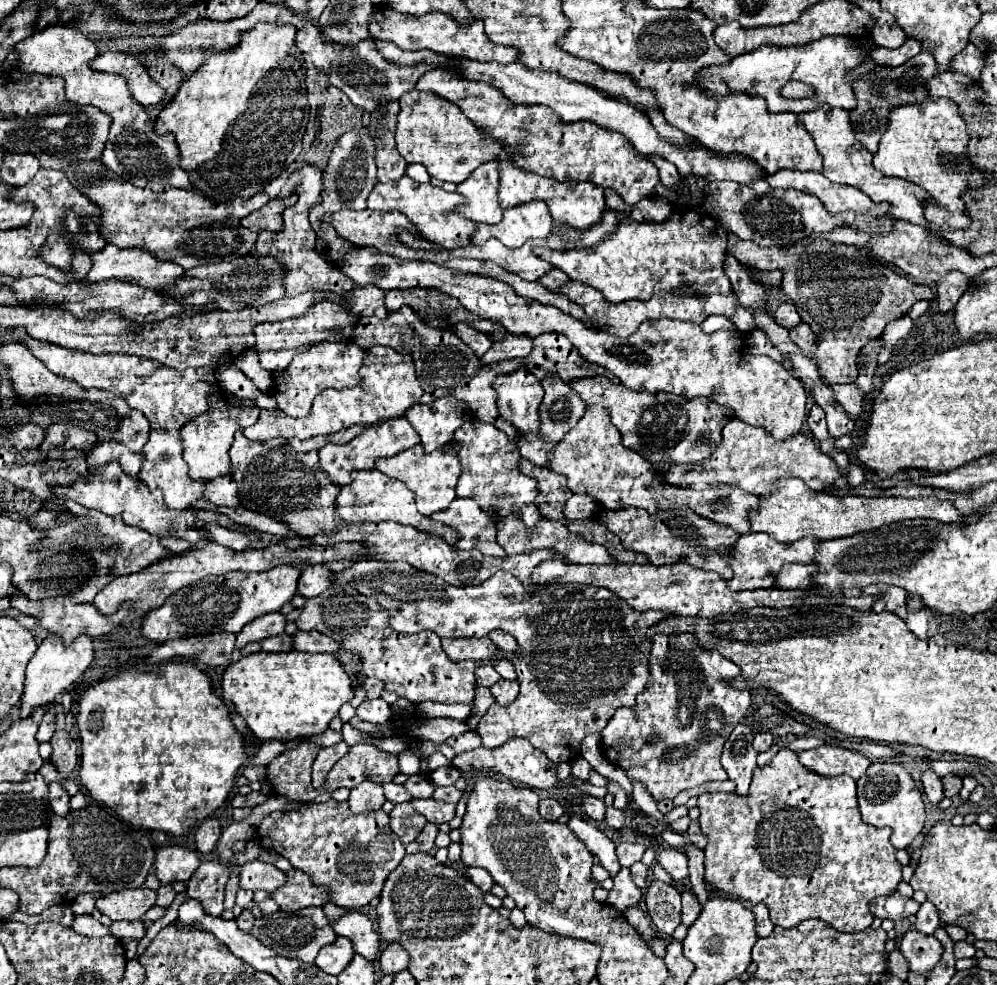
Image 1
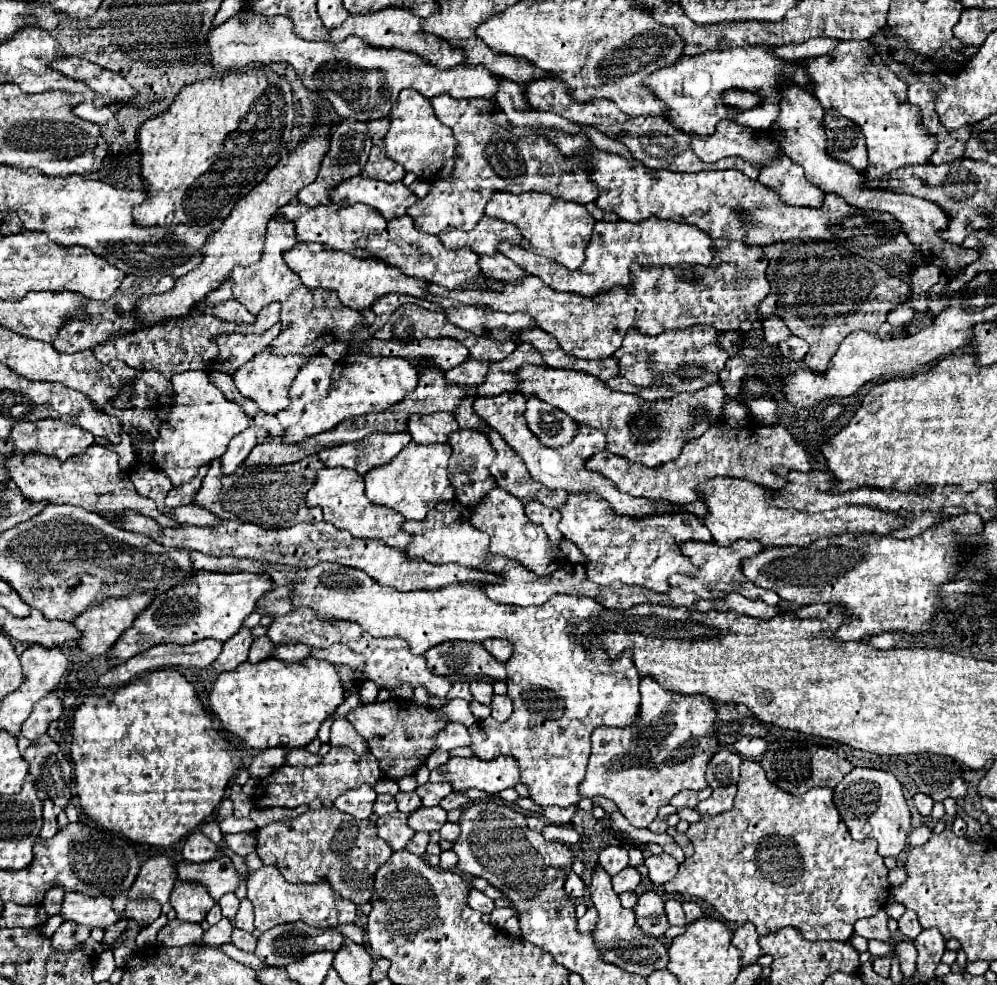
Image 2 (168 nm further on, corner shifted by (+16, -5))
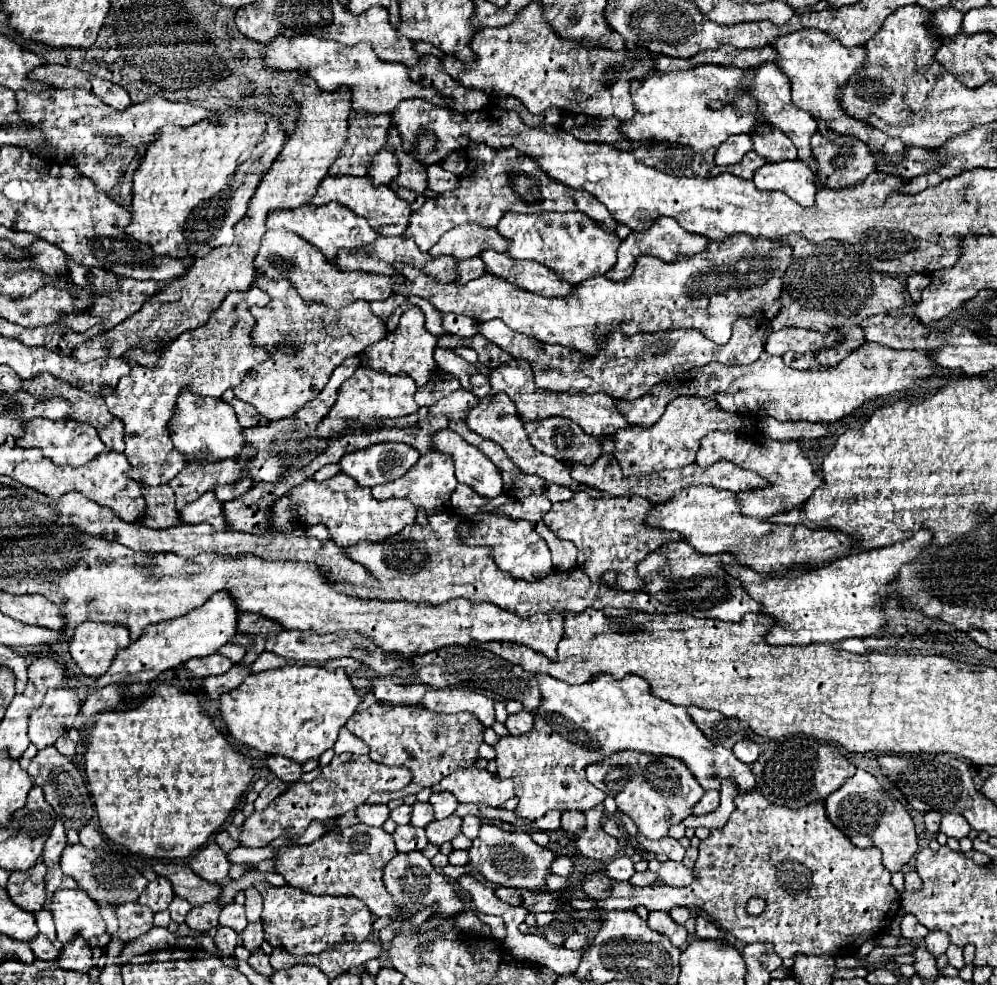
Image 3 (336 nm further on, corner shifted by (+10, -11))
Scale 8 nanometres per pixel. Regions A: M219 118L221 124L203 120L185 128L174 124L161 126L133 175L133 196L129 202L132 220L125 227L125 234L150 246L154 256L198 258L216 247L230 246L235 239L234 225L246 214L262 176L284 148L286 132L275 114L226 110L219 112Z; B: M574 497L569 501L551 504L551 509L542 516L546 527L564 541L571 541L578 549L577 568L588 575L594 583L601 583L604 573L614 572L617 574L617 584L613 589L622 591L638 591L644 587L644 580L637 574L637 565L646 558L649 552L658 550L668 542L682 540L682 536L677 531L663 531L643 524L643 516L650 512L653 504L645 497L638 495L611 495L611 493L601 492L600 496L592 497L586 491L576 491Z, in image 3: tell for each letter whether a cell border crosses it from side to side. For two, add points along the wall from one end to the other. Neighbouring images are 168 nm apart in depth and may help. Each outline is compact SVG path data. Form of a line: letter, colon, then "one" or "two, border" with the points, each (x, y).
A: one
B: one

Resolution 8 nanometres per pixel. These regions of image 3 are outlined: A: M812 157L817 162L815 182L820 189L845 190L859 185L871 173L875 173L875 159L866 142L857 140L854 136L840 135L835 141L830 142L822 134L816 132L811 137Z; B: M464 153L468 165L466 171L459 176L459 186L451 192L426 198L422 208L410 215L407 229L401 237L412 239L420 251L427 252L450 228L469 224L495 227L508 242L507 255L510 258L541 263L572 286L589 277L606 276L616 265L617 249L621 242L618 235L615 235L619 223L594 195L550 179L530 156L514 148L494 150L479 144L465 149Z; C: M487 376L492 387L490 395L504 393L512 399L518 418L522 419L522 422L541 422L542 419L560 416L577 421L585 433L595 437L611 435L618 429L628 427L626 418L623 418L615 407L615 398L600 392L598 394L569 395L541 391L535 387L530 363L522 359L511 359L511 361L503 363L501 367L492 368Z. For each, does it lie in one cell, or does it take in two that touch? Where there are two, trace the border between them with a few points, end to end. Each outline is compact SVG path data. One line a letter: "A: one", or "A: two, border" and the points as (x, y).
A: one
B: two, border (497, 227), (498, 221), (508, 211), (562, 211), (583, 213), (596, 225), (614, 234)
C: one

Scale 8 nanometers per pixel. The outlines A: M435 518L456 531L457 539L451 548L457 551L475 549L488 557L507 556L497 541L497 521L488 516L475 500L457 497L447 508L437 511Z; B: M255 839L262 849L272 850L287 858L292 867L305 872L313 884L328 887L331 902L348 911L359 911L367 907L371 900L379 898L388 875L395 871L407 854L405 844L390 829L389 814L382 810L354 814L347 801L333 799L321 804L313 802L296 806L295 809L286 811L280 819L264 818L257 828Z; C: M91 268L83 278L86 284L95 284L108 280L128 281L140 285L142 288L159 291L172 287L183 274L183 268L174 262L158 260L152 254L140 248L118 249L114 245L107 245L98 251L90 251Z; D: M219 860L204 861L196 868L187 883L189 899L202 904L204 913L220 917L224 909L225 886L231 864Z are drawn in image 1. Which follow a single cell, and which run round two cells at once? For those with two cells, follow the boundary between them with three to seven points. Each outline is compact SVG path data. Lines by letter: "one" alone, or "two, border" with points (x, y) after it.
A: one
B: one
C: one
D: one

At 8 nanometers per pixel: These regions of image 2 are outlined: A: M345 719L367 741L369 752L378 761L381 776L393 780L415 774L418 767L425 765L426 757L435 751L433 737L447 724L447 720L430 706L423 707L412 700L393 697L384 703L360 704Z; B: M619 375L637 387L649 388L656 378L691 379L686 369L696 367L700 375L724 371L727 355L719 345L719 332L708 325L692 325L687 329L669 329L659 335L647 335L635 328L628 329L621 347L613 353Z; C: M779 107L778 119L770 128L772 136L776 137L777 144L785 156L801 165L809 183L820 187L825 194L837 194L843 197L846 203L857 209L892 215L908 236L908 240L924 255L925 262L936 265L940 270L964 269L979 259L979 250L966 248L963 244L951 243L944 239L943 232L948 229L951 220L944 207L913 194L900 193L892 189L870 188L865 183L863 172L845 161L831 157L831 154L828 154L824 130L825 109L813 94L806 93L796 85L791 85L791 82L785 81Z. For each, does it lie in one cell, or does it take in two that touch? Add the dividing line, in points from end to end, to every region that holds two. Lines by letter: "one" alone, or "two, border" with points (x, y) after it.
A: one
B: one
C: one

